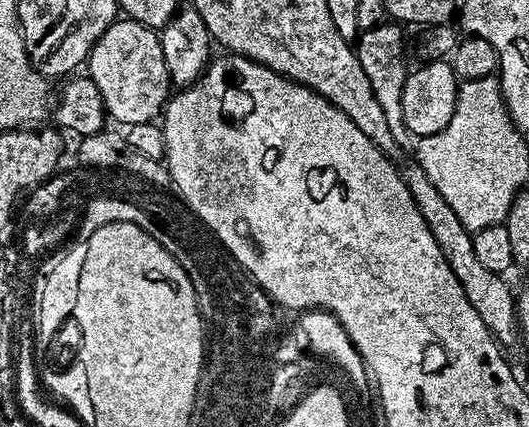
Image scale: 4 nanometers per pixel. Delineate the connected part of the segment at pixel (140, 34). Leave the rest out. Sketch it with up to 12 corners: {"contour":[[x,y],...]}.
{"contour":[[118,18],[91,48],[104,112],[152,123],[172,84],[156,30]]}

